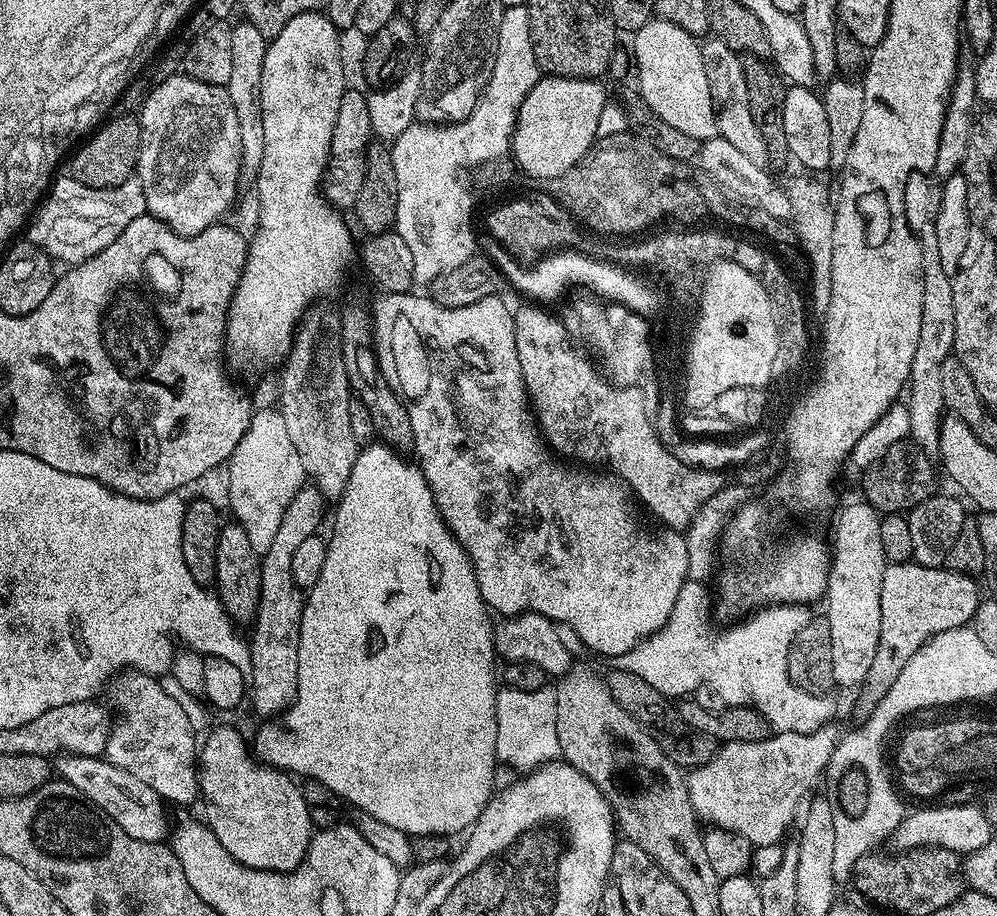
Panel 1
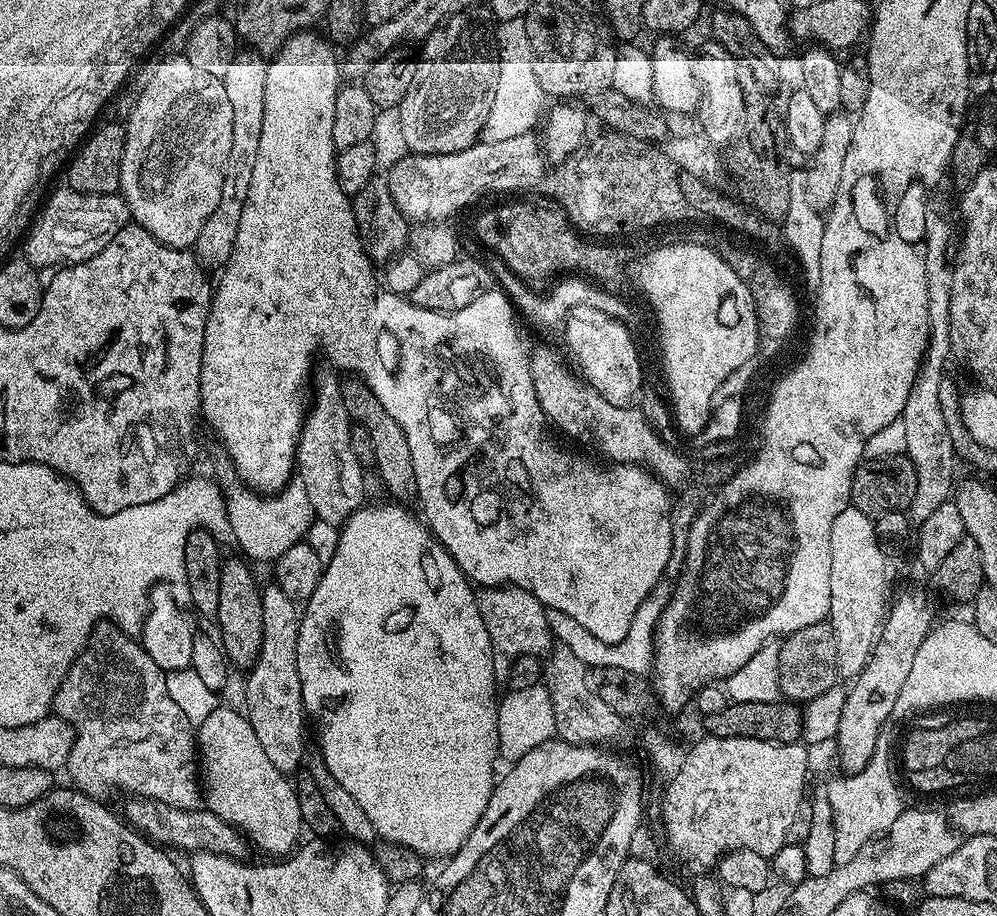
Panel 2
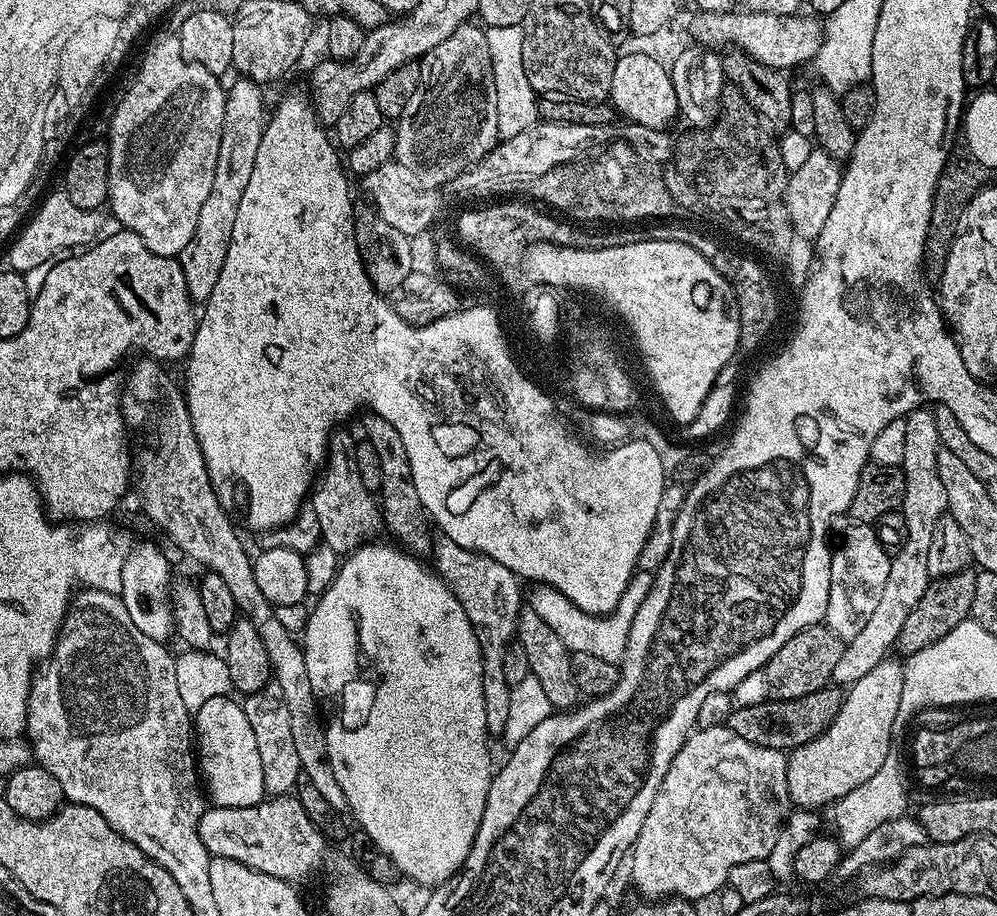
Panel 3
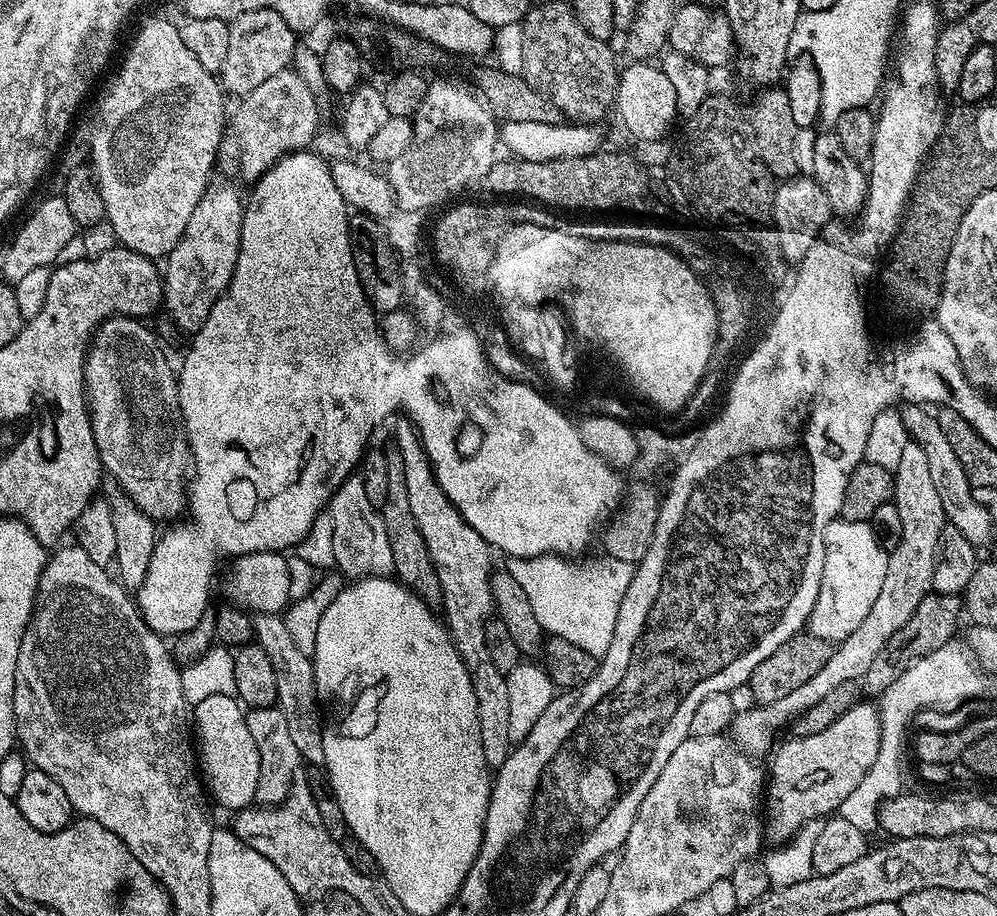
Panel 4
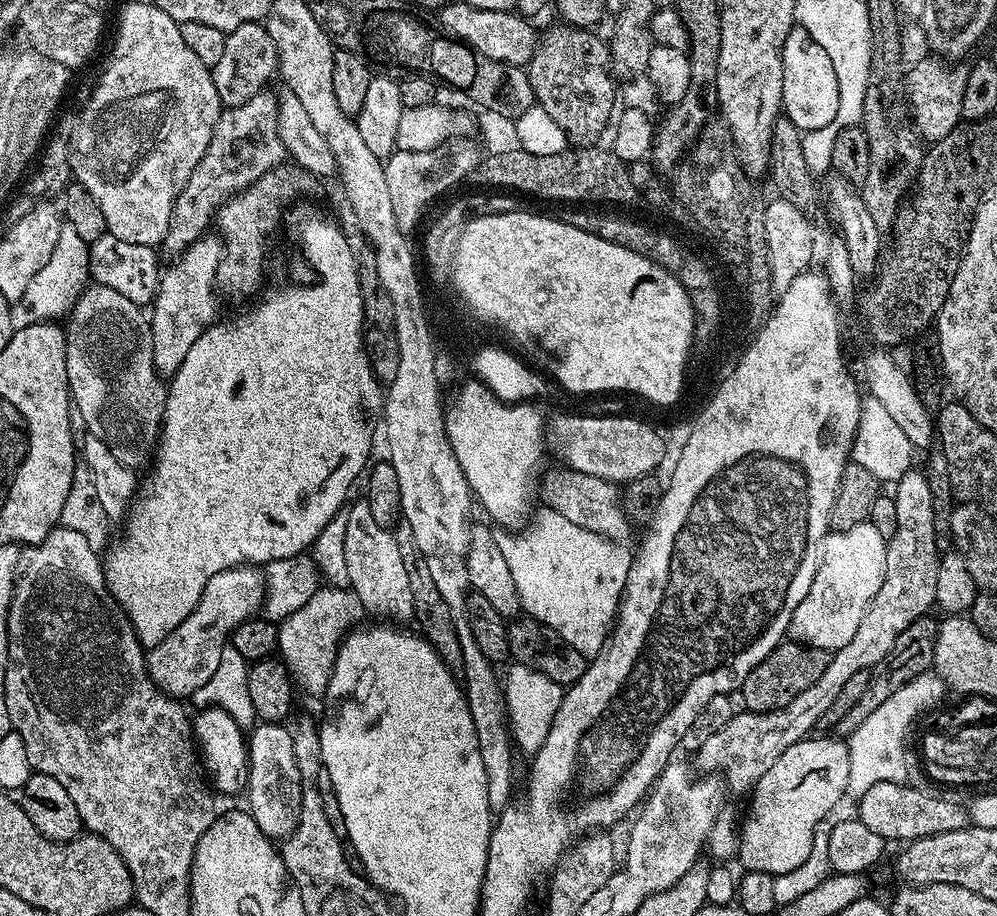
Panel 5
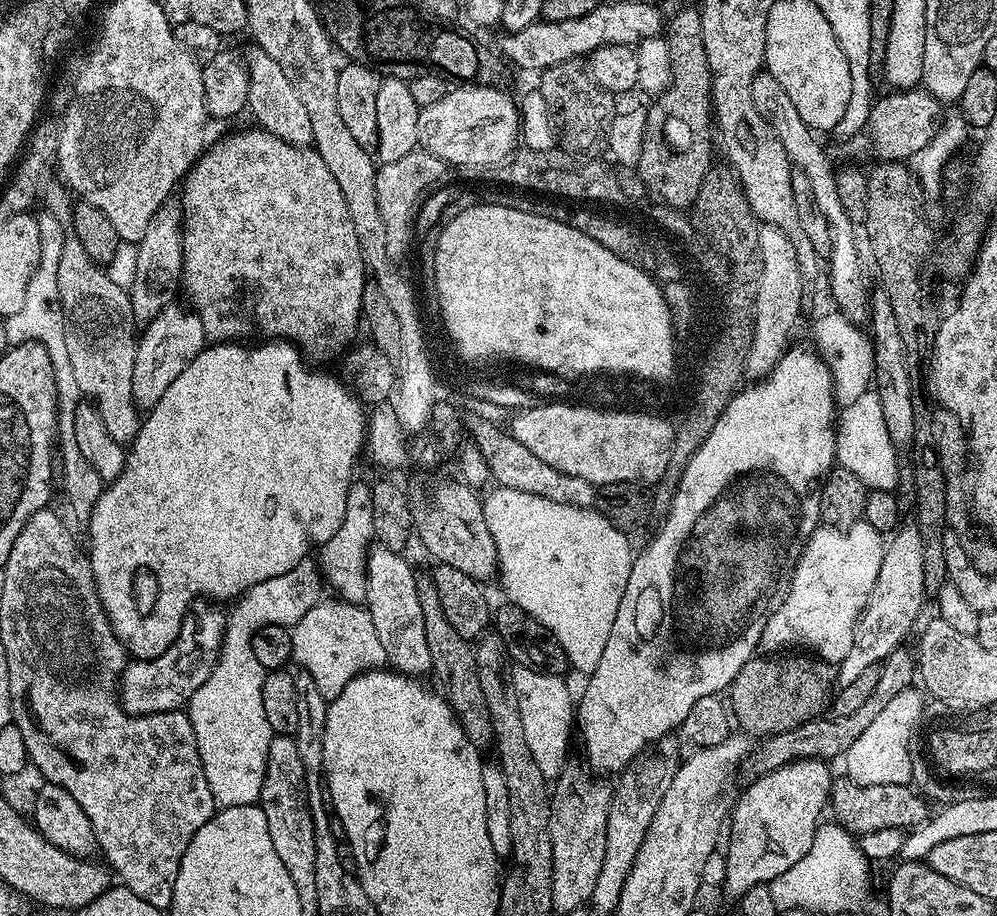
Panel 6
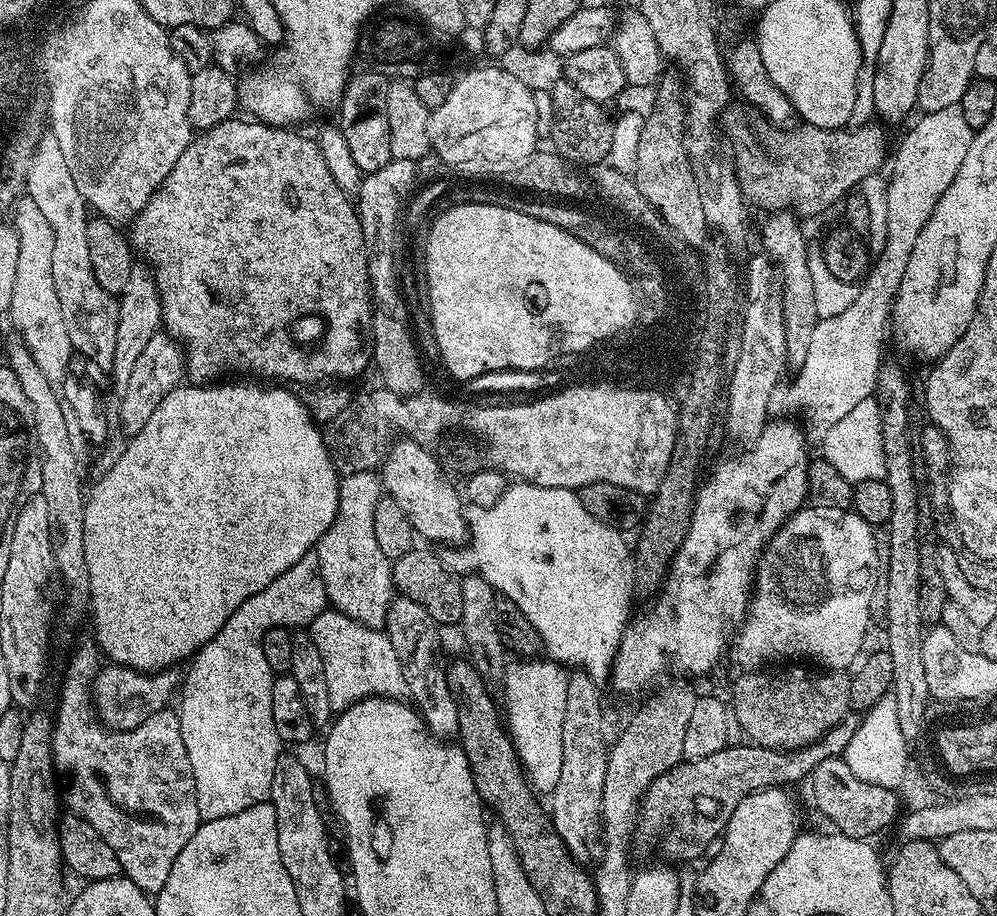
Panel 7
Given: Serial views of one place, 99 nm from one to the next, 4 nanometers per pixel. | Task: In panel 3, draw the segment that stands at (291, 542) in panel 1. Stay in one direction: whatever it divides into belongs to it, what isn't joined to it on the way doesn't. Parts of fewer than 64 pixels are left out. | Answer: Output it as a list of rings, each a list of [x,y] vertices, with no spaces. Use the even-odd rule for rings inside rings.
[[[269,682],[265,688],[243,697],[244,713],[258,738],[258,754],[262,758],[262,782],[269,797],[283,796],[293,791],[296,779],[301,779],[298,753],[290,731],[290,710],[286,710],[286,698],[282,698],[282,686]]]

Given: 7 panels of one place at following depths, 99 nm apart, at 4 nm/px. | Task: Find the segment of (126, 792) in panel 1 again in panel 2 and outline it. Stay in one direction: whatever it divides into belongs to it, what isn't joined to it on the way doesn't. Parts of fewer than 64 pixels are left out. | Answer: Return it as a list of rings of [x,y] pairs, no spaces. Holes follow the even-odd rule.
[[[132,796],[124,804],[122,816],[141,836],[147,836],[154,844],[165,849],[181,848],[187,854],[213,852],[219,856],[228,856],[231,860],[244,860],[246,841],[235,828],[218,818],[218,814],[208,811],[207,807],[175,808],[166,802],[151,800],[145,796]]]

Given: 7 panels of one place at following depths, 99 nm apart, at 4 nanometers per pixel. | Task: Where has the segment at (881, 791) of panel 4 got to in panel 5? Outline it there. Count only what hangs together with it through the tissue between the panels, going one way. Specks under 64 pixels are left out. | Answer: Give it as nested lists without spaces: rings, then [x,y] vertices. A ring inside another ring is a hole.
[[[935,671],[923,672],[918,678],[906,682],[874,714],[870,714],[862,721],[862,726],[854,730],[851,736],[847,737],[848,753],[850,754],[850,778],[848,779],[847,795],[858,798],[870,790],[878,782],[894,782],[895,784],[905,783],[908,777],[908,756],[904,753],[904,739],[908,731],[913,731],[917,723],[919,712],[932,710],[937,707],[946,693],[946,685]]]

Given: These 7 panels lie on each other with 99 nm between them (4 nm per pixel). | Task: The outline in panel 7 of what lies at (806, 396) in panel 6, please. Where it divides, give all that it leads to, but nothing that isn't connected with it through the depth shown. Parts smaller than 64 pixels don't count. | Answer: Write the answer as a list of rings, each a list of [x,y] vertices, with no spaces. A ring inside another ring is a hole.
[[[770,422],[760,437],[747,450],[741,451],[744,452],[741,456],[722,461],[709,474],[708,481],[699,485],[688,533],[672,559],[668,579],[659,593],[661,596],[656,604],[656,612],[646,612],[640,617],[637,615],[624,629],[618,654],[612,663],[610,688],[614,691],[624,696],[651,693],[657,687],[656,679],[667,672],[680,671],[688,676],[704,676],[723,658],[727,648],[729,651],[738,629],[744,623],[744,617],[748,615],[756,582],[756,568],[760,565],[765,546],[795,512],[805,507],[809,499],[809,441],[801,425],[797,424]]]

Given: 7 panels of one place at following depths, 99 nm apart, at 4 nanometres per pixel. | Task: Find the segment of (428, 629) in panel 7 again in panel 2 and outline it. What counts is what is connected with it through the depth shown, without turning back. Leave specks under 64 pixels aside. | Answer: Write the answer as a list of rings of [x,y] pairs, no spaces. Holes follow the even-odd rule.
[[[327,370],[314,380],[316,393],[311,393],[306,408],[304,425],[300,431],[300,441],[296,443],[296,467],[298,479],[306,486],[310,506],[315,519],[343,525],[365,503],[364,472],[365,465],[358,462],[350,446],[352,415],[346,410],[342,398],[342,380],[335,371]]]

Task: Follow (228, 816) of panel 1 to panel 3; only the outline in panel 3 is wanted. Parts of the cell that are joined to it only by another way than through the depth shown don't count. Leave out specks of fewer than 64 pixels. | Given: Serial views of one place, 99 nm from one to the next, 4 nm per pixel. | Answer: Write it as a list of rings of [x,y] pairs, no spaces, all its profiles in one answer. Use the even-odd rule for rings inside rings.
[[[231,695],[210,698],[194,712],[194,748],[198,753],[198,771],[206,796],[217,808],[254,806],[266,799],[262,782],[262,758],[258,754],[258,738],[244,713],[243,703]]]

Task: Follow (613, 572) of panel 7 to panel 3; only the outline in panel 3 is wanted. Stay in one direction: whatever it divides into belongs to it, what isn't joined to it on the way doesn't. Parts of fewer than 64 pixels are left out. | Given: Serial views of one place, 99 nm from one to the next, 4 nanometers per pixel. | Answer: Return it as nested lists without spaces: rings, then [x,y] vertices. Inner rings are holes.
[[[644,574],[633,576],[628,588],[622,594],[618,606],[607,616],[592,616],[588,612],[582,611],[570,602],[570,598],[566,598],[558,590],[551,588],[549,584],[540,584],[533,588],[536,589],[529,596],[527,593],[526,596],[527,607],[532,608],[534,614],[538,614],[538,618],[544,619],[546,626],[550,626],[550,630],[554,630],[554,634],[558,634],[558,638],[562,638],[562,642],[568,647],[569,652],[594,654],[594,658],[602,658],[606,662],[619,665],[620,661],[624,659],[628,628],[632,625],[632,619],[638,606],[642,606],[642,598],[646,598],[646,594],[652,589],[652,582]]]

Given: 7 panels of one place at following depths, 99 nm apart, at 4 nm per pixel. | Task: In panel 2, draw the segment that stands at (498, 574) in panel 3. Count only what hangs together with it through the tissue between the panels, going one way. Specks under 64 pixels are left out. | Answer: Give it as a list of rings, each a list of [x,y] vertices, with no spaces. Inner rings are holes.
[[[501,586],[483,589],[478,601],[486,634],[490,634],[492,661],[497,674],[507,674],[512,663],[520,656],[543,657],[553,647],[554,637],[548,625],[548,613],[538,598],[534,598],[534,594],[521,588]]]

